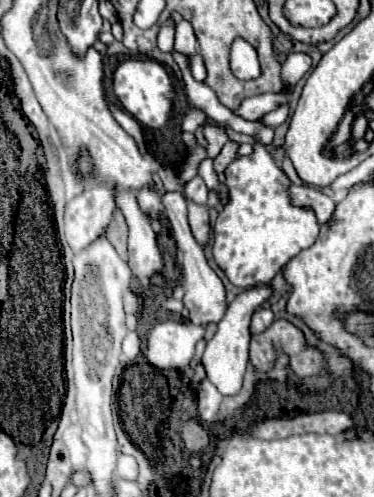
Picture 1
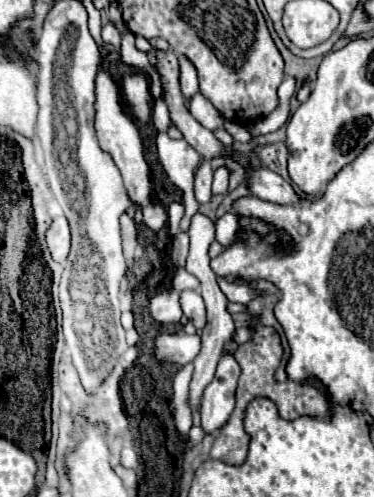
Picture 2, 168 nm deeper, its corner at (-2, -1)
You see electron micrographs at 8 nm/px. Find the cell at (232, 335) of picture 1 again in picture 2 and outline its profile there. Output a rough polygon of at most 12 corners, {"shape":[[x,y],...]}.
{"shape":[[219,359],[205,389],[201,427],[209,435],[223,427],[235,407],[239,365]]}

